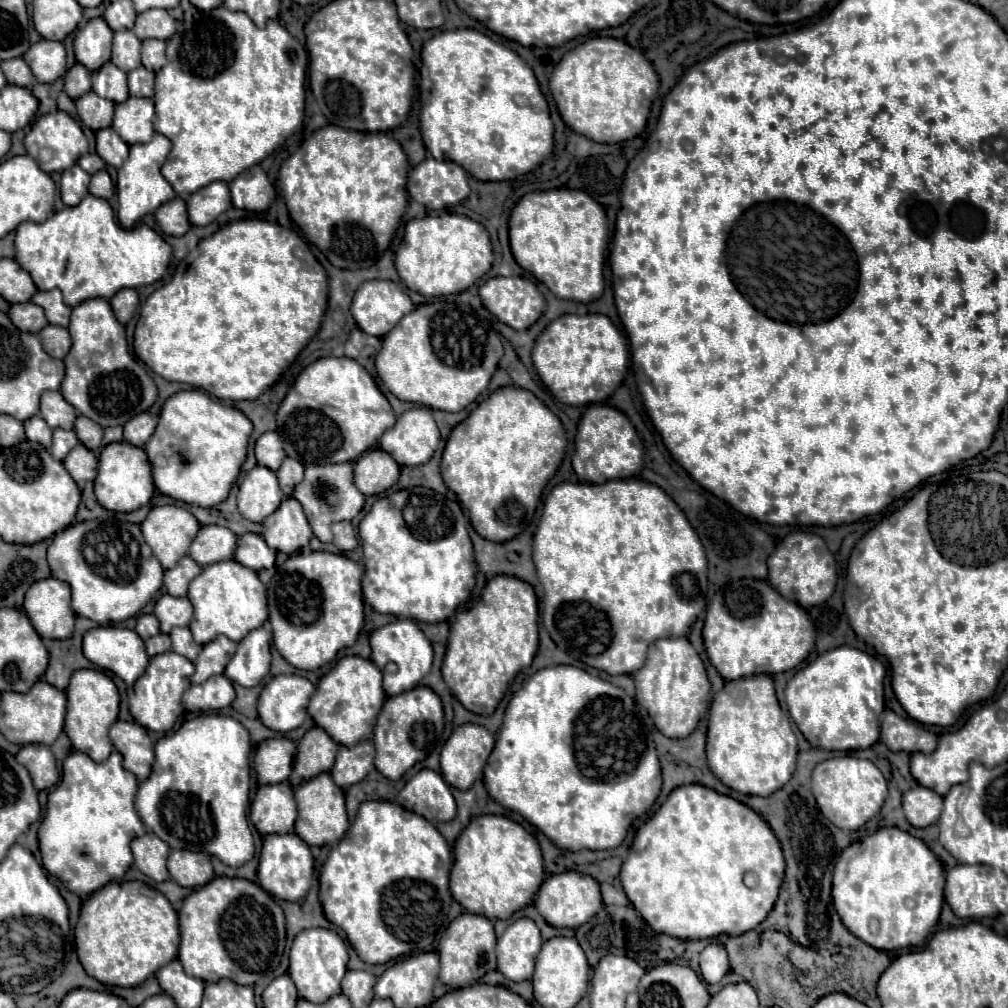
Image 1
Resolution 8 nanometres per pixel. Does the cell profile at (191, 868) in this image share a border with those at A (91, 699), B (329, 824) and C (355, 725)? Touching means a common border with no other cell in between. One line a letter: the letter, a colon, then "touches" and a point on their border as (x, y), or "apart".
A: apart
B: apart
C: apart

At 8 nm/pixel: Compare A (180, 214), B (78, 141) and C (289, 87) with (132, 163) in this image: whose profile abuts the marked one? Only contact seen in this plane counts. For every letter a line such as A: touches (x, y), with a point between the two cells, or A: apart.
A: touches (165, 203)
B: apart
C: touches (165, 160)

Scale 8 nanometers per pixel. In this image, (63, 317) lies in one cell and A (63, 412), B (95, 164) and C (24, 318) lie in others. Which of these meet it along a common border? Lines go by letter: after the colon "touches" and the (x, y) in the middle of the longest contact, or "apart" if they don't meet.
A: apart
B: apart
C: touches (42, 308)

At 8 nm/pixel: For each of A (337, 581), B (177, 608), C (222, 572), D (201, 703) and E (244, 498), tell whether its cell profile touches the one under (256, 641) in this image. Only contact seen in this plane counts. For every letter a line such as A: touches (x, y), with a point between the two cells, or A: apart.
A: touches (272, 636)
B: apart
C: touches (250, 631)
D: touches (229, 678)
E: apart

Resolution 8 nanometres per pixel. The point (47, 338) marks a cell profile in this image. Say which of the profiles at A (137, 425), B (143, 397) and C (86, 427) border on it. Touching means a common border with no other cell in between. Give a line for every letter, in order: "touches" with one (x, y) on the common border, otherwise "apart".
A: apart
B: touches (70, 341)
C: apart

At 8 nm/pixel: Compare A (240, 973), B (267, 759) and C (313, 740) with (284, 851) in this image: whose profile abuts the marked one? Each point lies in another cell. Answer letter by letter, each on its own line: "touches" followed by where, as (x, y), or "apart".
A: touches (265, 890)
B: apart
C: apart

